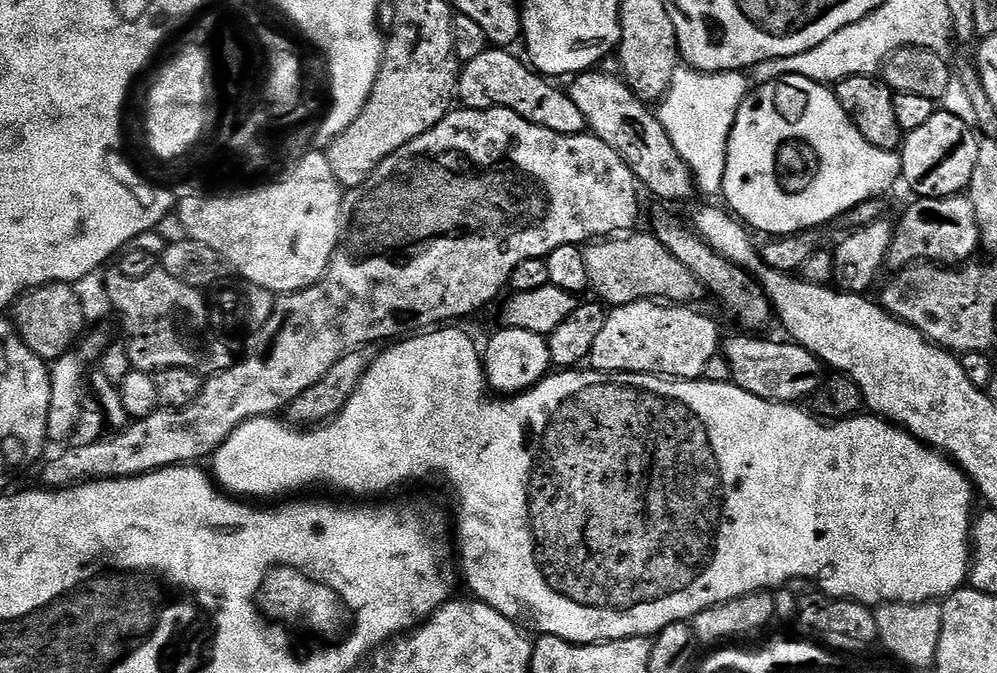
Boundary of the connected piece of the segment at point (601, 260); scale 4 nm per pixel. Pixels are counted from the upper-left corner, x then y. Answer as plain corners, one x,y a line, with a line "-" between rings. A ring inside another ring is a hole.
640,231
601,238
583,249
591,291
596,291
601,296
597,297
608,306
639,300
692,306
700,302
696,300
705,299
706,293
698,278
694,278
694,274
690,274
690,270
686,270
686,266
682,266
682,262
678,262
678,258
674,258
674,254
670,254
670,250
666,250
651,231

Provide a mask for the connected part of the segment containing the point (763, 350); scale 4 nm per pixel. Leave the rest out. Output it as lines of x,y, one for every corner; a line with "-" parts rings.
736,334
723,341
722,354
730,366
732,375
731,383
737,384
742,390
754,394
763,400
779,402
781,404
796,404
797,402
807,401
826,379
825,365
821,364
820,359
810,350
806,350
802,345
795,342
788,344
775,344
772,340
760,340
764,338
753,338
748,334

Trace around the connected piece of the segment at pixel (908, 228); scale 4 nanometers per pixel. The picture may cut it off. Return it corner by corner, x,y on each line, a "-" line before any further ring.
967,195
943,196
942,198
913,199
913,204
904,212
900,224
895,225
887,267
892,270
907,268
917,262
931,262
941,266
959,266
969,263
981,247
978,218
974,214
974,206

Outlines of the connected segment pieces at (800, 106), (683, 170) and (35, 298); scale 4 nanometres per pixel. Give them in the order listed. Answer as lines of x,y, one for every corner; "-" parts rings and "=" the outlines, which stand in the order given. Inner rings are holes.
783,76
749,91
738,110
726,154
722,200
749,229
757,228
765,232
765,237
795,236
831,220
839,221
858,202
883,197
883,192
901,176
899,155
870,146
852,125
829,85
801,76
=
601,70
581,72
571,81
570,95
582,110
591,135
606,142
630,166
637,181
644,184
660,200
688,200
694,196
692,172
682,162
670,134
662,126
659,115
628,88
619,75
607,76
=
71,283
43,284
41,288
25,292
11,309
10,320
15,327
16,335
39,360
45,362
59,360
73,351
74,345
85,331
84,308
80,305
79,294
72,288
75,287

